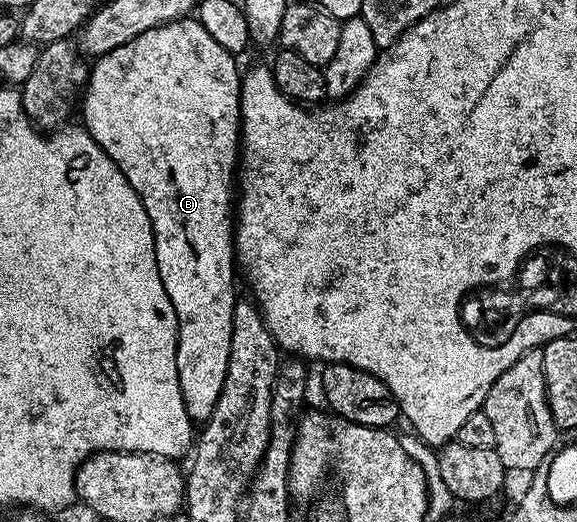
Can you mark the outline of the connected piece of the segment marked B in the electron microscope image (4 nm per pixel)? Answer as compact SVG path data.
M178 18L169 24L160 24L143 34L139 34L131 42L123 42L123 46L115 46L107 54L96 57L92 65L88 81L83 89L83 103L79 112L85 115L83 127L89 137L98 144L123 170L127 182L139 194L143 206L147 210L147 218L151 218L153 241L155 242L155 258L159 266L159 278L163 282L163 290L167 290L167 298L171 298L171 306L175 306L177 315L177 369L179 370L179 390L183 394L183 402L190 420L204 422L211 418L211 410L215 402L219 402L219 394L223 390L223 378L227 378L227 358L231 358L231 318L233 317L233 268L235 272L235 220L231 213L235 208L235 173L239 168L239 137L241 135L241 77L237 72L238 57L232 52L223 50L207 30L195 18Z

